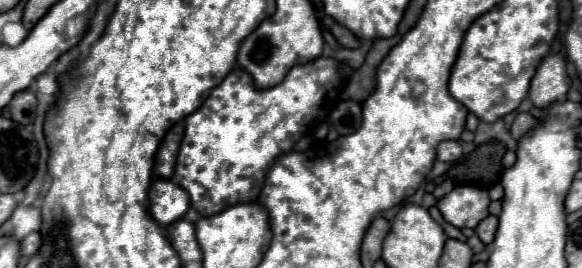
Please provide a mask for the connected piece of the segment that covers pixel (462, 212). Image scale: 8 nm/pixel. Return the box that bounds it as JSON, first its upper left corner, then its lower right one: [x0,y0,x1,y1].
[436,185,488,229]

